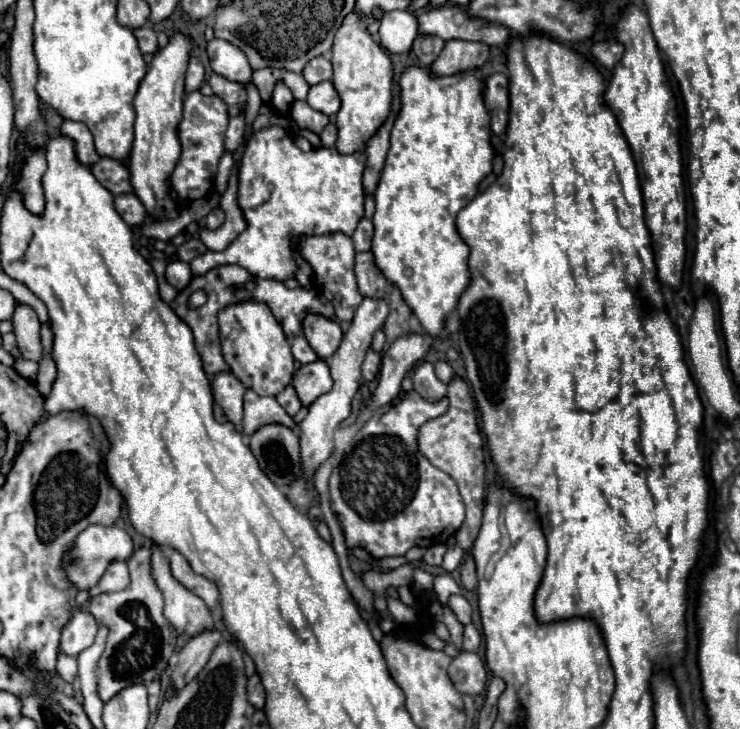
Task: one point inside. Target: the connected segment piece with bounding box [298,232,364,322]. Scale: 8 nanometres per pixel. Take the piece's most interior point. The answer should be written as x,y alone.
332,256

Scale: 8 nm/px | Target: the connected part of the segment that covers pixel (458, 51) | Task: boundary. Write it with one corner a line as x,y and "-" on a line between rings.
448,40
442,54
430,64
432,76
454,76
460,72
482,68
488,60
488,46
482,42

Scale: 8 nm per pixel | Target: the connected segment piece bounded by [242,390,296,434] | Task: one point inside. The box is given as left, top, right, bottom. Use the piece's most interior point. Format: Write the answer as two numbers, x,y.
258,410

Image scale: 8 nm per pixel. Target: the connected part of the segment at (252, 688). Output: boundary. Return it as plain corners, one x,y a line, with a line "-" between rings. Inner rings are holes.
252,676
250,678
250,684
248,684
248,700
250,700
250,704
254,704
254,708
262,708
264,706
266,692
264,692
262,680
258,676

